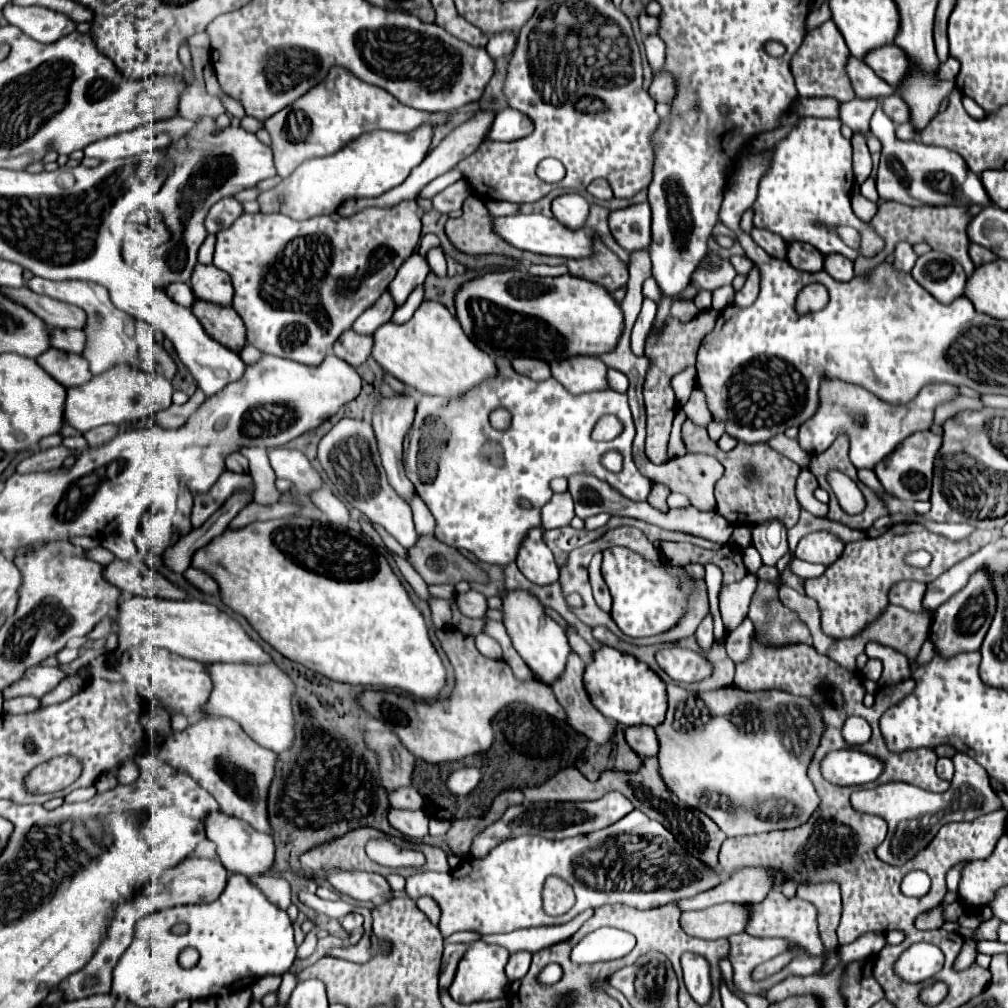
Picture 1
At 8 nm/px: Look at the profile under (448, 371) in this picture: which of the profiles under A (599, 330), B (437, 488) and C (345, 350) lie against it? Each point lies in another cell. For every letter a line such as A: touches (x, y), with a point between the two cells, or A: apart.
A: touches (470, 338)
B: touches (467, 390)
C: touches (372, 345)

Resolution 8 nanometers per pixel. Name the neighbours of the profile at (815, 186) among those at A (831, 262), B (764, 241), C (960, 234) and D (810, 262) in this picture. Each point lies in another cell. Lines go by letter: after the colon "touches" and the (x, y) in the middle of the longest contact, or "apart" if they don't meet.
A: touches (840, 254)
B: touches (771, 231)
C: touches (882, 240)
D: touches (808, 244)

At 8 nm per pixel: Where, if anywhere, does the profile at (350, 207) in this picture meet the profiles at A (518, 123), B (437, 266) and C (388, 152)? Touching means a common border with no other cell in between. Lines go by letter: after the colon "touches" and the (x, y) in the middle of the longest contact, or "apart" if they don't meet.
A: touches (492, 125)
B: apart
C: touches (387, 190)

